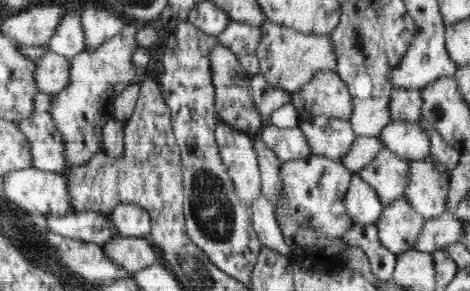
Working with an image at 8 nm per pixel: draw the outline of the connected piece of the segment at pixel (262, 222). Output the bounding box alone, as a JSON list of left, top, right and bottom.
[250,194,292,258]

